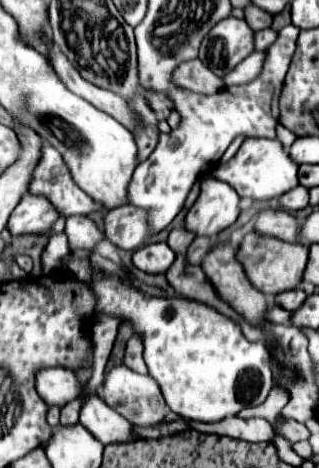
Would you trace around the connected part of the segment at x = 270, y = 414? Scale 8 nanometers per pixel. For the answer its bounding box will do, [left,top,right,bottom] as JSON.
[237,386,290,424]

